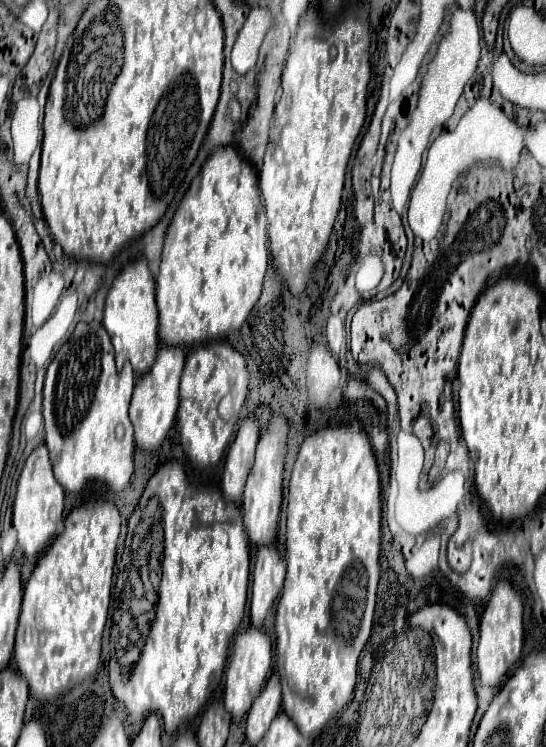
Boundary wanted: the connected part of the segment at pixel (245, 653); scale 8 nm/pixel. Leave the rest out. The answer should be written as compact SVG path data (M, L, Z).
M247 628L233 640L233 648L231 648L227 672L225 672L225 710L235 720L243 718L249 712L257 694L261 694L261 690L267 682L267 672L271 668L271 660L273 660L271 640L263 630Z

